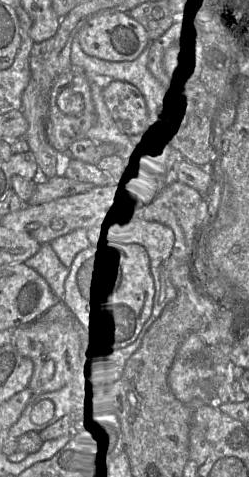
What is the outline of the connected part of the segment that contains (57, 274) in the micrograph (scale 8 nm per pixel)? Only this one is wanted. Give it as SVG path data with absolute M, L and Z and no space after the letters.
M50 243L41 245L39 251L24 263L45 279L54 296L60 301L64 295L69 268L62 264Z

